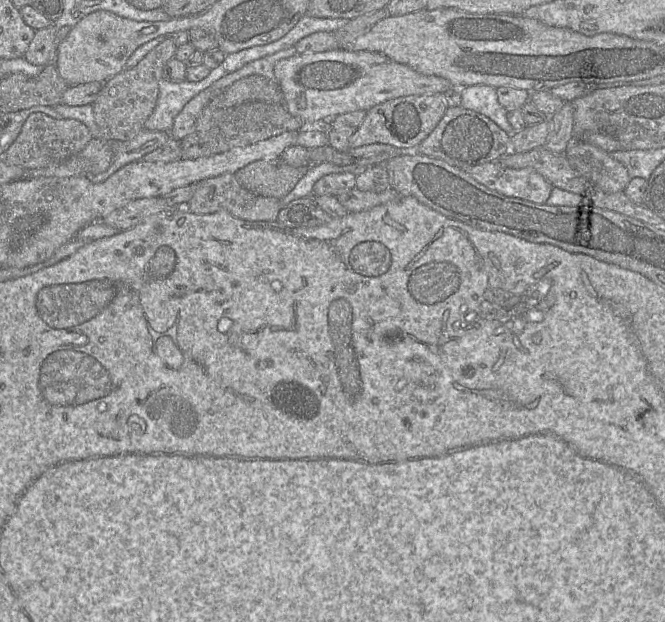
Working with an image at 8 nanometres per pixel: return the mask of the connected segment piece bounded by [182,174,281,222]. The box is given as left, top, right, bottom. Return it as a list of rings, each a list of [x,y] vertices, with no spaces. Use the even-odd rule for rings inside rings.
[[[222,174],[194,184],[194,193],[186,208],[195,214],[211,214],[227,211],[236,218],[247,221],[276,221],[281,211],[281,200],[263,197],[248,191],[240,185],[235,174]]]

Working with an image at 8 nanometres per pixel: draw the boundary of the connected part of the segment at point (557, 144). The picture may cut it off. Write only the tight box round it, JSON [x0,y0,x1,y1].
[543,103,574,155]

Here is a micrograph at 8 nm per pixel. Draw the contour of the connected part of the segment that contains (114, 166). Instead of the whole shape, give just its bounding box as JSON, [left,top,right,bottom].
[93,128,171,182]

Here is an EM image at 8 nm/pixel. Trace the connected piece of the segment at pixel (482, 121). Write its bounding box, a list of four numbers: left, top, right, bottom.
[417,106,511,172]

